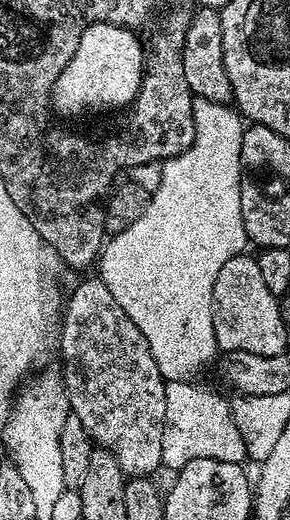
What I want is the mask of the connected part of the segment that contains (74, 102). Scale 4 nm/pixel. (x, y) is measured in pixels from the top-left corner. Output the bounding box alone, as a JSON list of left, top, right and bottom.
[53,25,144,117]

